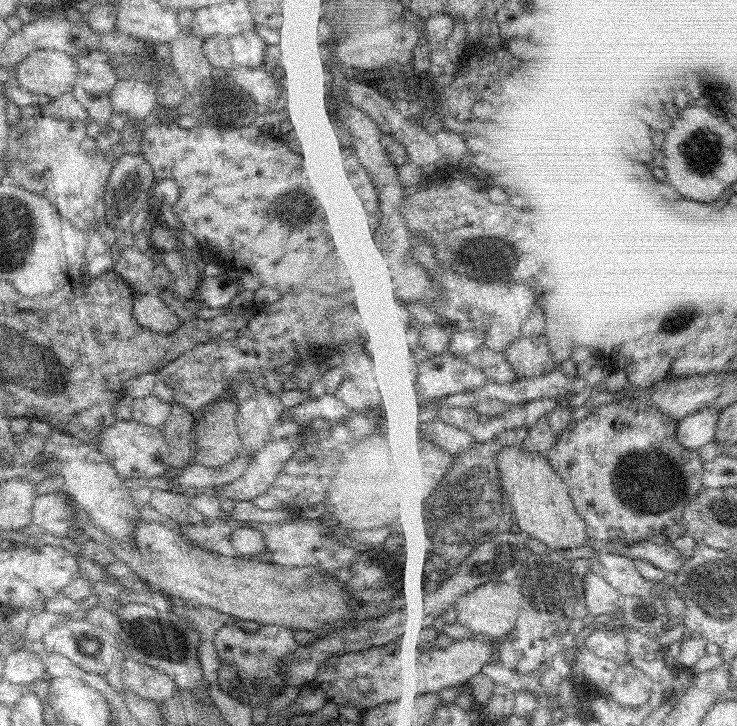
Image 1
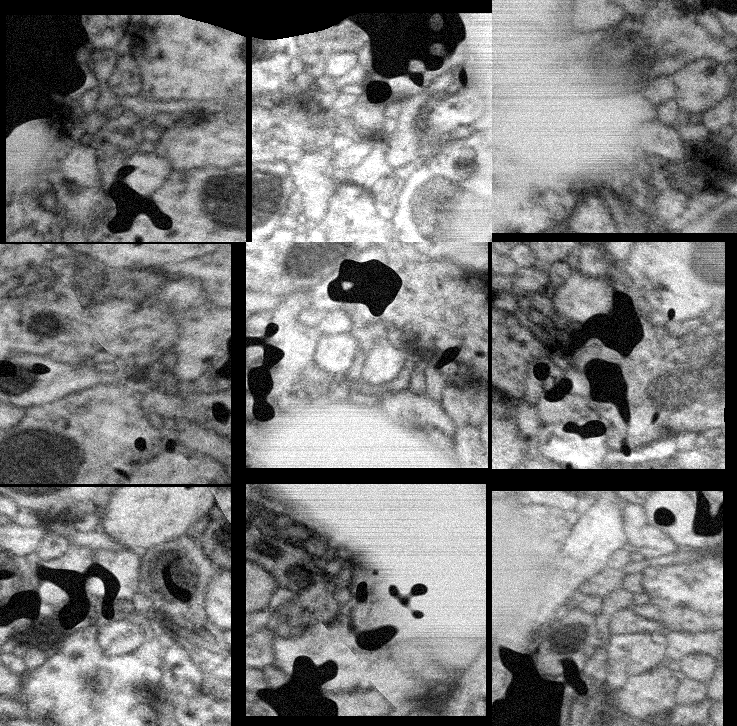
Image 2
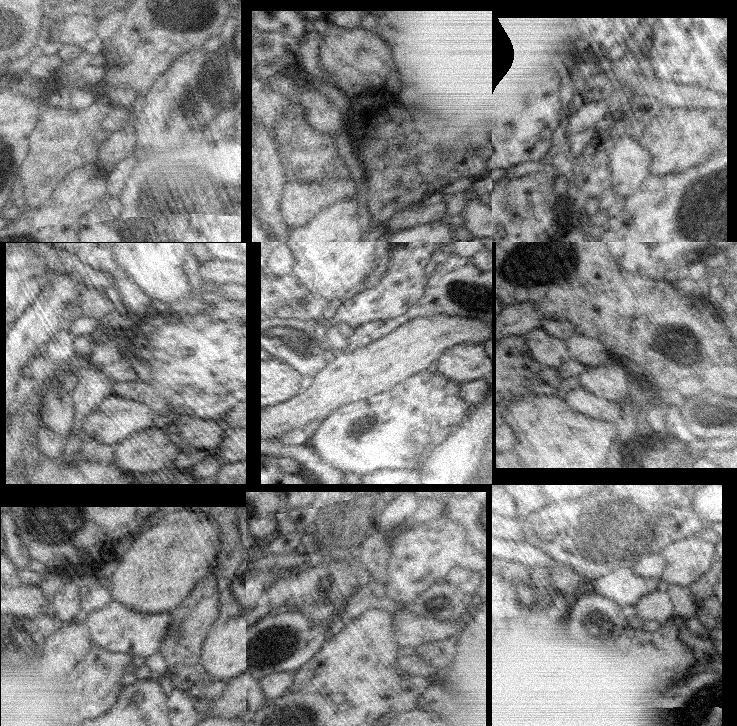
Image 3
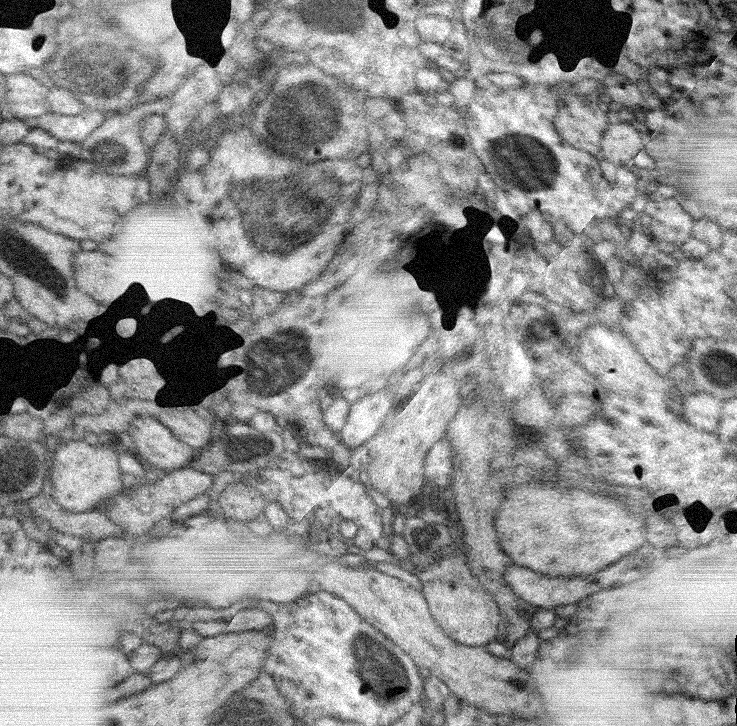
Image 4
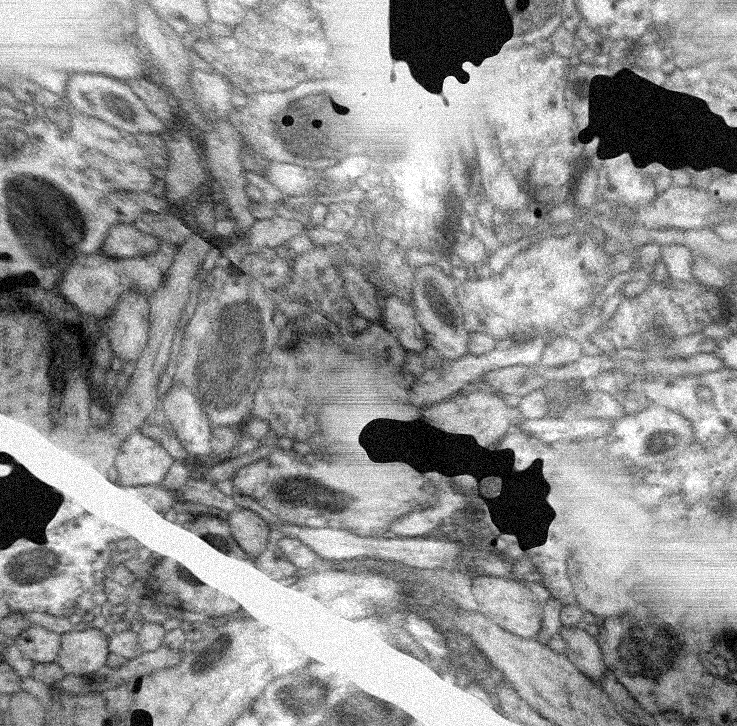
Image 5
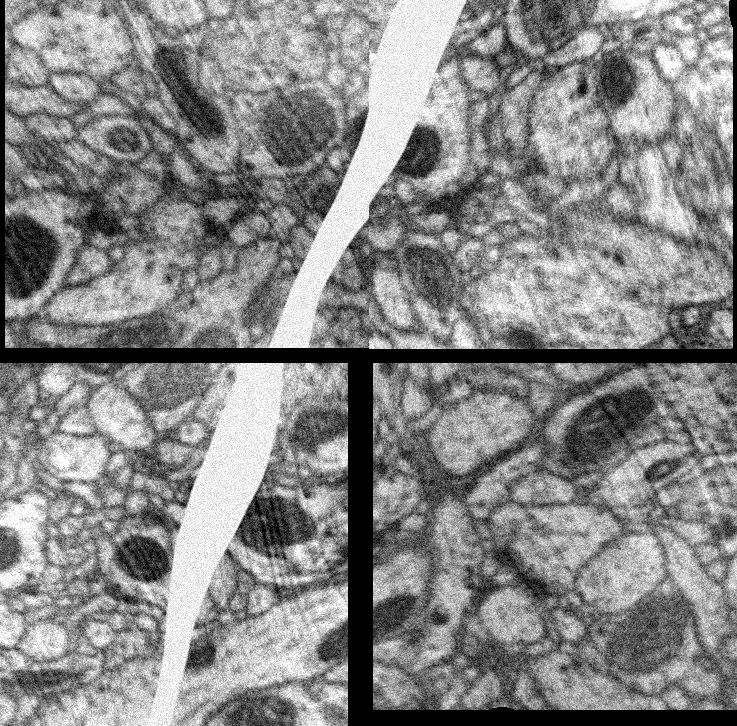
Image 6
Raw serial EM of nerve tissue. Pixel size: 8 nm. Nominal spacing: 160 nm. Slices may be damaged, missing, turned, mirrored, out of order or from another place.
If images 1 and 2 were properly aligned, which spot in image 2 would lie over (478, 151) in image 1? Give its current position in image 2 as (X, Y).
(317, 176)

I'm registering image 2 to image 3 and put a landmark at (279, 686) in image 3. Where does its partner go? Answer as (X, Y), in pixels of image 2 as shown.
(28, 421)

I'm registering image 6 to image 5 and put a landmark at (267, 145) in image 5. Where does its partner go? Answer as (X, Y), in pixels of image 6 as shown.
(255, 147)

